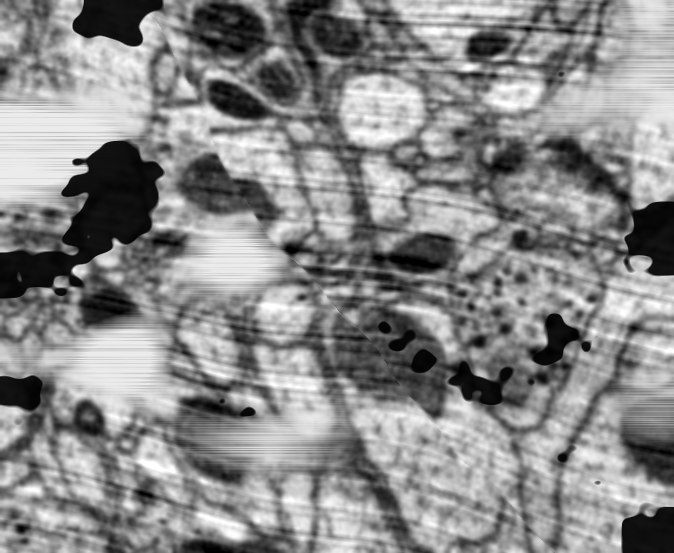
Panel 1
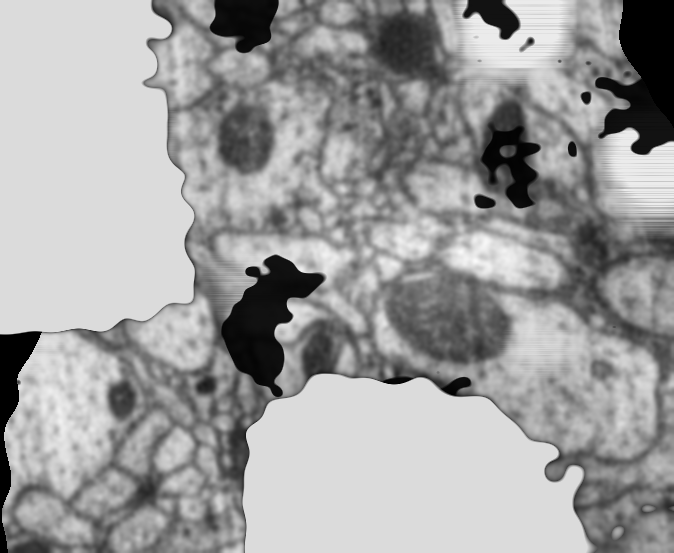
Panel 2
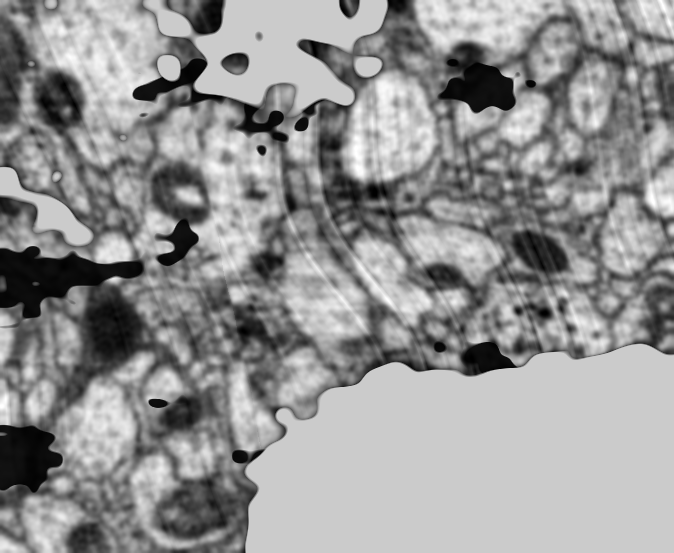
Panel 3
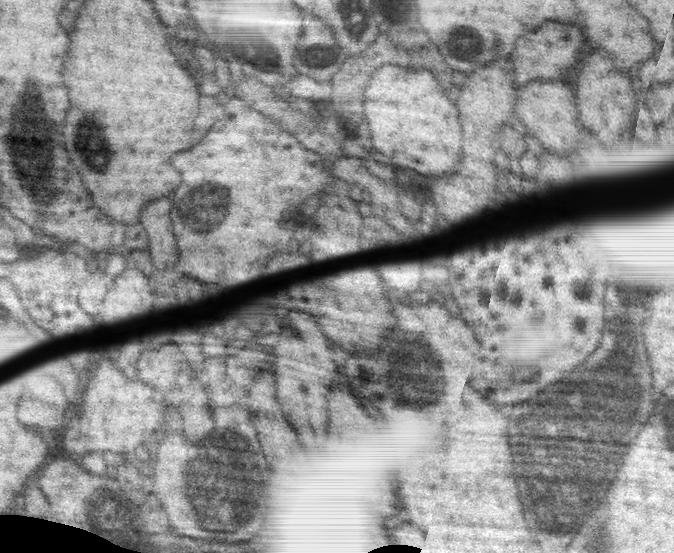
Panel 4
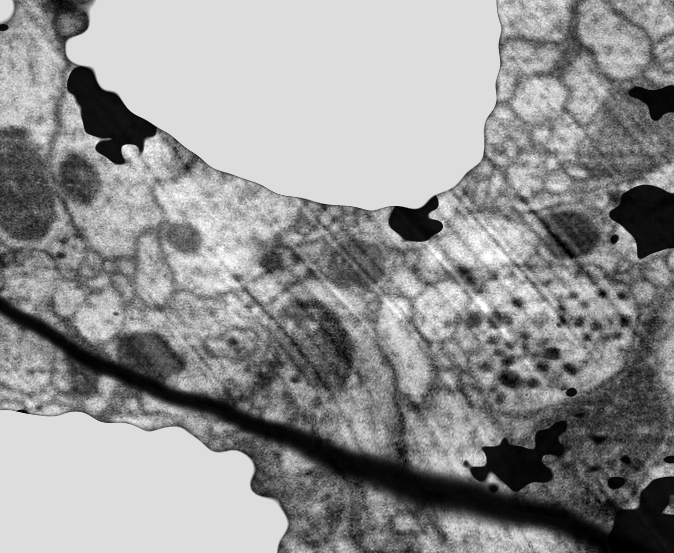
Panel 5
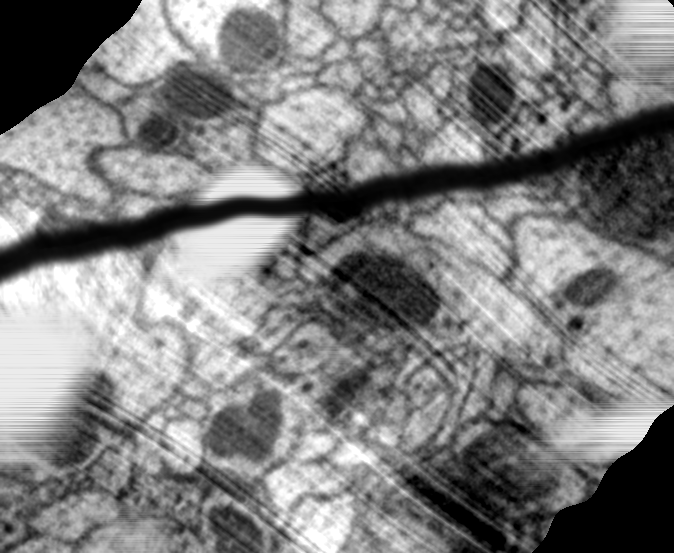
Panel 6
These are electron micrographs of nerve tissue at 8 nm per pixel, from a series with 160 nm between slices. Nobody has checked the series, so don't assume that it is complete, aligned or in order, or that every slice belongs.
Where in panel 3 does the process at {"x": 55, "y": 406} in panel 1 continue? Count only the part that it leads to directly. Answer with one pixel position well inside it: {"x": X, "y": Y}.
{"x": 93, "y": 432}

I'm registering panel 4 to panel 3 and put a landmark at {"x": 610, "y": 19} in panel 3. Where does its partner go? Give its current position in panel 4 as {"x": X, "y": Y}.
{"x": 610, "y": 8}

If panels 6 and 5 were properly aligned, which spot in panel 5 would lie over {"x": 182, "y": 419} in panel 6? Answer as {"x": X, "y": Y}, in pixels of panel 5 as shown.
{"x": 116, "y": 305}

